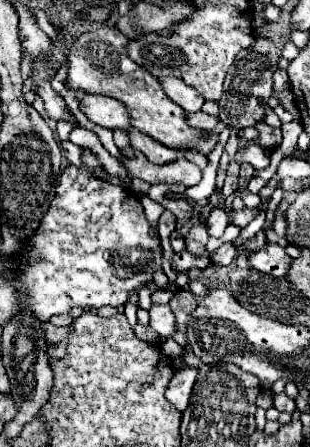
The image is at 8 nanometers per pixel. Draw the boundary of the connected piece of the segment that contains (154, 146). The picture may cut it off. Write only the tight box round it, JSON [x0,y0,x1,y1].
[126,128,178,164]

